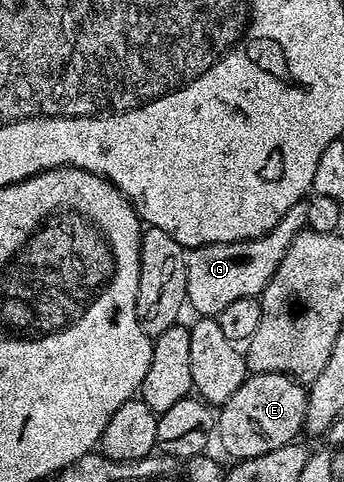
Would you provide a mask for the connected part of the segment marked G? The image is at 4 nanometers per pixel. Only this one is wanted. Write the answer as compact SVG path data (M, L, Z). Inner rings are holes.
M301 199L288 208L274 227L257 238L244 241L213 242L212 245L193 247L186 255L186 299L197 315L215 317L226 304L234 300L261 295L267 280L275 274L284 252L299 231L307 227L308 206Z

